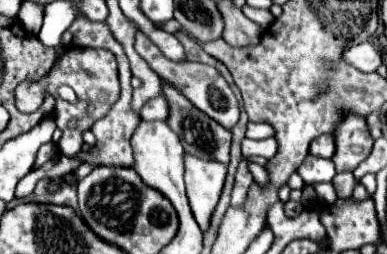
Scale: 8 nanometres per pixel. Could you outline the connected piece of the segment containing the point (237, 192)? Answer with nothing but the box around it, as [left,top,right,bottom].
[230,158,254,206]

